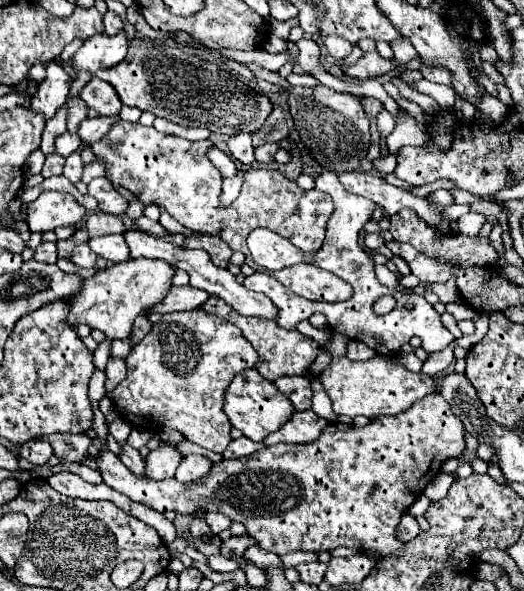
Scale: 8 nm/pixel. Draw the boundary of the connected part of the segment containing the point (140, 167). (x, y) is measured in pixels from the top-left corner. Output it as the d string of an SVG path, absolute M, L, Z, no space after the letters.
M117 121L113 127L107 131L107 135L91 145L97 159L103 159L107 163L107 179L117 183L119 187L129 189L135 193L135 197L145 203L145 205L165 205L169 215L173 215L183 227L209 233L209 235L219 235L221 241L225 241L233 251L241 251L247 257L247 265L259 272L259 266L249 257L247 249L247 235L253 231L253 227L267 227L283 237L289 237L289 241L299 247L301 251L313 253L323 245L325 233L327 233L327 221L331 213L335 211L335 205L327 193L321 193L313 189L313 193L303 191L295 185L295 181L285 179L279 171L265 171L265 169L251 169L245 173L245 183L241 189L239 201L235 201L231 207L219 207L219 193L221 193L221 173L219 169L211 163L207 157L207 151L213 147L213 141L187 141L175 135L165 135L159 133L155 127L143 127L141 123L129 123L129 121Z

